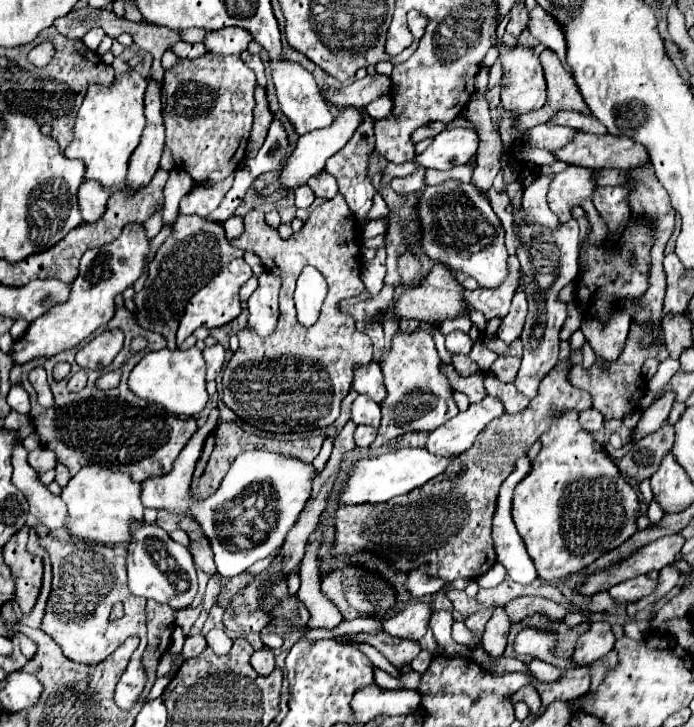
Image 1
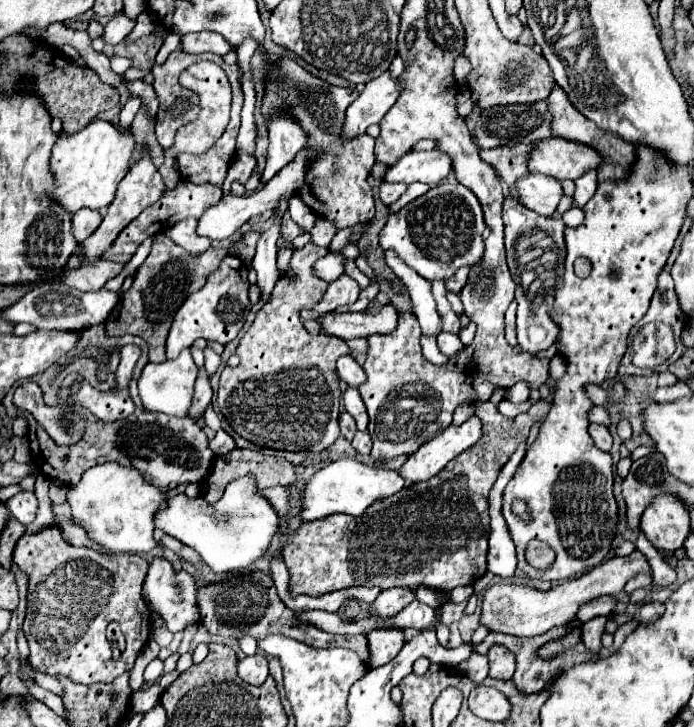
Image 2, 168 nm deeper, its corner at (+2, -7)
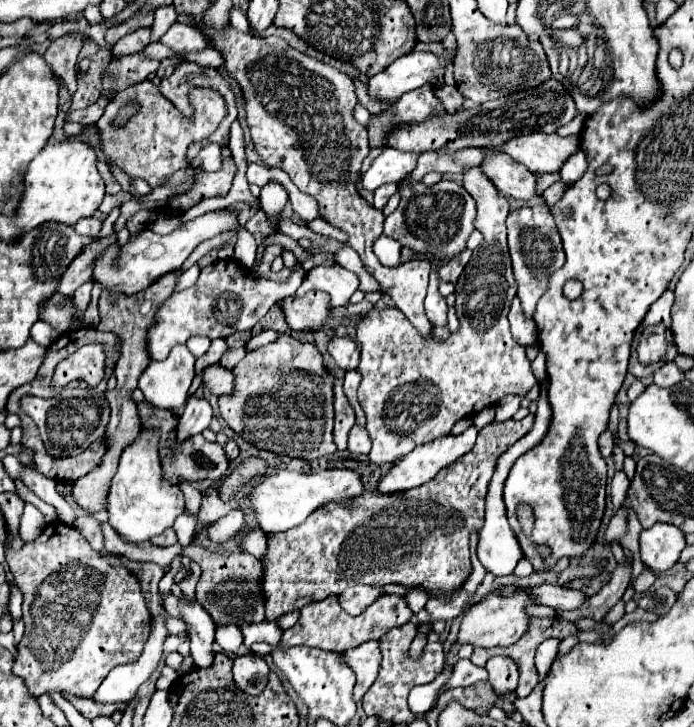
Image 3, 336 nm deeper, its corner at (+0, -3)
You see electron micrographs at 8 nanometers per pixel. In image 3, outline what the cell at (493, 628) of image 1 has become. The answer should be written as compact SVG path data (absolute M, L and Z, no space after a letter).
M494 657L486 663L486 671L490 675L488 681L498 695L506 695L506 693L512 693L516 689L516 685L518 685L518 667L516 667L516 663L512 663L512 659Z

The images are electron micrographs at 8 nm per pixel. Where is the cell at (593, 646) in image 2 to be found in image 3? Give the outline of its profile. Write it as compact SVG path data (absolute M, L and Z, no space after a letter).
M628 559L628 563L616 565L616 569L610 575L610 581L596 595L586 599L586 603L582 607L578 607L578 611L558 611L558 615L566 621L572 621L572 623L576 623L582 617L602 621L604 615L620 601L630 579L632 579L632 563Z

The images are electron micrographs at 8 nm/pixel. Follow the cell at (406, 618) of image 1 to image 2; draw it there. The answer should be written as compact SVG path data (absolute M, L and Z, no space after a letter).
M378 629L368 633L368 645L370 645L370 663L368 667L380 667L388 663L392 657L398 655L400 647L406 643L404 629Z

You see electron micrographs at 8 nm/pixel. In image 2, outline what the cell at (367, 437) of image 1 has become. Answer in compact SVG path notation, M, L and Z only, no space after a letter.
M364 431L364 433L356 433L356 437L352 439L352 447L360 453L360 455L368 455L370 453L370 447L372 447L372 441L370 441L370 435Z

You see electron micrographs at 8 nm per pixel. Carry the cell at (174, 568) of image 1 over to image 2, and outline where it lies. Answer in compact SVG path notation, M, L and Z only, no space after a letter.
M154 557L150 561L148 573L146 573L144 583L142 583L142 595L144 595L146 603L148 603L148 607L154 613L160 613L164 617L166 627L172 633L176 633L176 631L184 629L186 625L192 625L192 623L196 623L200 619L194 593L196 593L194 579L192 579L192 575L188 571L176 571L174 565L168 559L164 559L164 557Z

